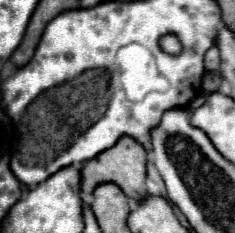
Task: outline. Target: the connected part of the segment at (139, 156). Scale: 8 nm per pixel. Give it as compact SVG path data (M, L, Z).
M122 136L112 148L100 152L98 156L94 156L92 160L88 160L82 170L80 170L80 190L84 194L90 194L98 184L102 182L114 182L122 188L122 192L128 198L134 200L142 200L146 196L146 186L144 186L144 178L146 178L146 150L140 142L136 142L130 136Z

